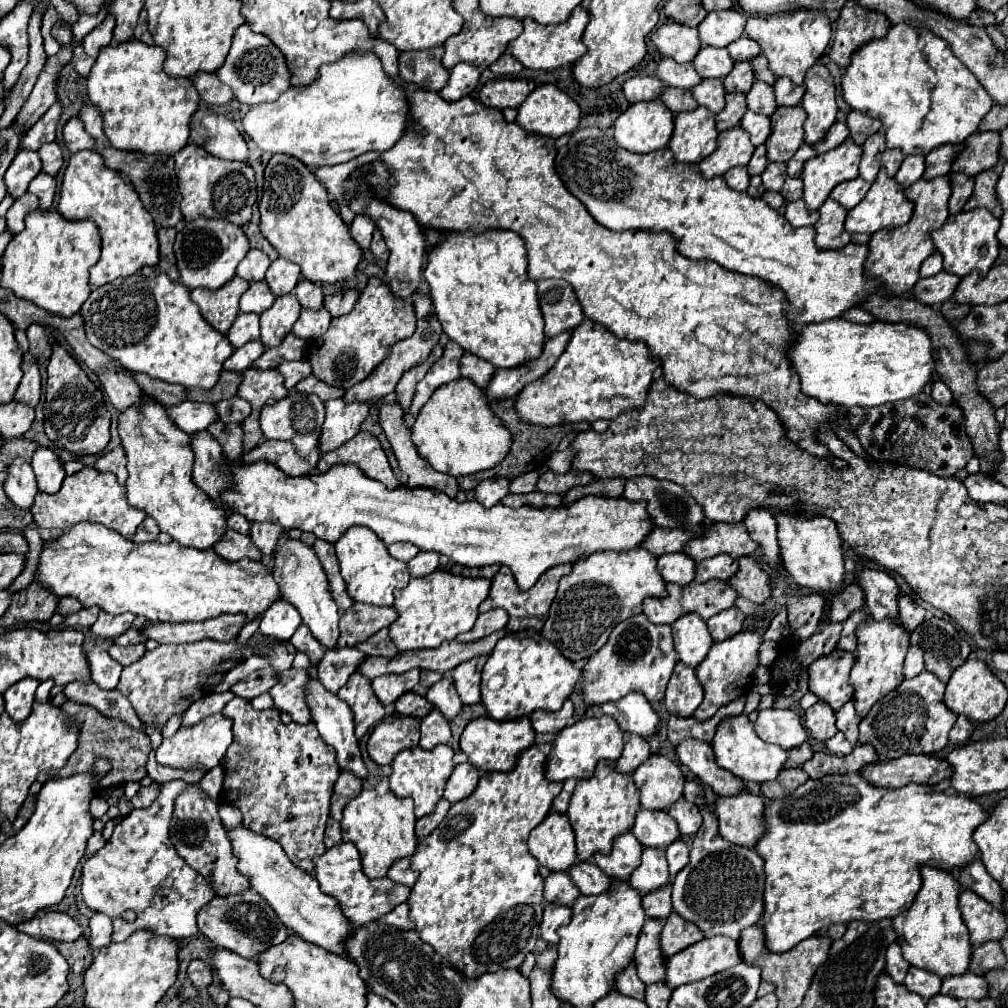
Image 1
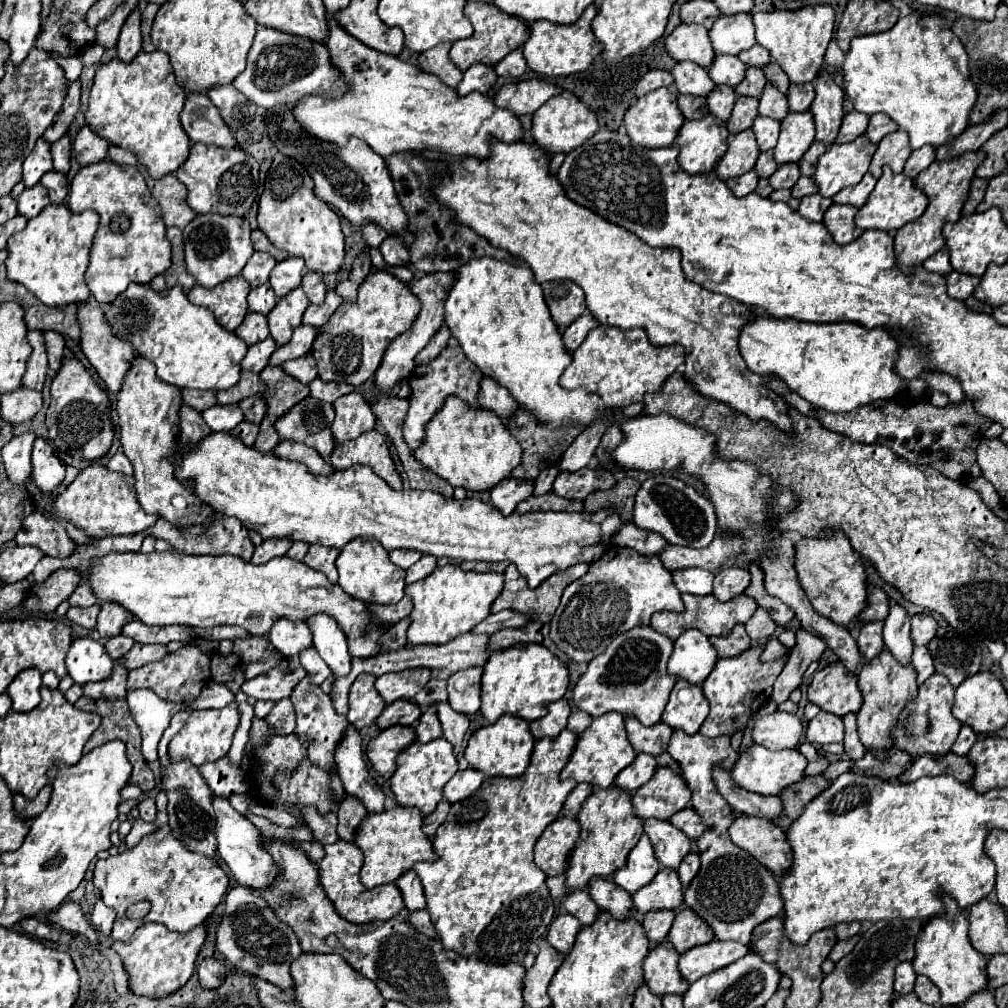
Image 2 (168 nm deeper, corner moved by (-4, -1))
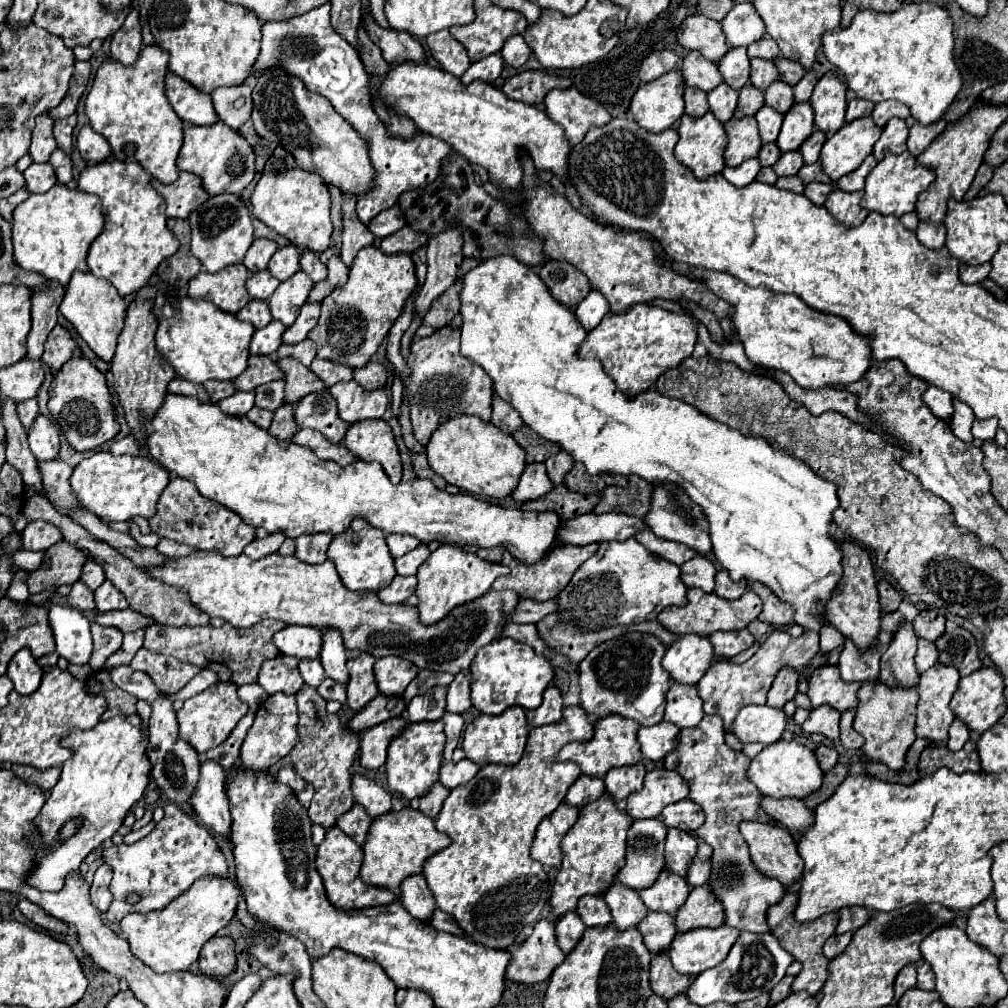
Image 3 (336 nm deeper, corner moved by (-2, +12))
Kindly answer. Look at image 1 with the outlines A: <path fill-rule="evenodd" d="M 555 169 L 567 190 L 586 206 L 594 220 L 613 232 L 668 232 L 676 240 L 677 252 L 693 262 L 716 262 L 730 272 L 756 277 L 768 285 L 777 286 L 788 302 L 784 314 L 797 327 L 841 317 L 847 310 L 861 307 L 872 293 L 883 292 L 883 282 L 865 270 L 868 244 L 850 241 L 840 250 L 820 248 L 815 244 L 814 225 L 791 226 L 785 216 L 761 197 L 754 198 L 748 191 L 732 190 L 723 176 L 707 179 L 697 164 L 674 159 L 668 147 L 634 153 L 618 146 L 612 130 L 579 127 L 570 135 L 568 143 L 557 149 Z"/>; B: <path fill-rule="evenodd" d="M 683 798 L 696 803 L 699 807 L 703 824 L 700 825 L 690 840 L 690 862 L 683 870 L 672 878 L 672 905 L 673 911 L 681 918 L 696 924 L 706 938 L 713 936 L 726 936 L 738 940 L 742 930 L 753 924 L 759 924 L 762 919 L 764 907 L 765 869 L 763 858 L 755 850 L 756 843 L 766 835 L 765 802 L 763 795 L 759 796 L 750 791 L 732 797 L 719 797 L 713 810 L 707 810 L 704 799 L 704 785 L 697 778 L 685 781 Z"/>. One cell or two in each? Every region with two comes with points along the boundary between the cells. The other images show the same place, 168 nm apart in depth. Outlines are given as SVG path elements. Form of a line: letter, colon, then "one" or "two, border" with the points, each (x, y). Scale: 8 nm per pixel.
A: one
B: two, border (713, 810), (718, 821), (718, 832), (727, 841), (754, 849)

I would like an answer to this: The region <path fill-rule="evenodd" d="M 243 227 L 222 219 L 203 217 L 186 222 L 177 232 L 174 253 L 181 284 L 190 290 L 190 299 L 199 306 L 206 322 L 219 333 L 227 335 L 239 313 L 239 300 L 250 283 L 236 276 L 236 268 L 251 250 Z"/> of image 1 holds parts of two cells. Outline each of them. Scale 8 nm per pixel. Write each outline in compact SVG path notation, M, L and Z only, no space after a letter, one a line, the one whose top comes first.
M200 217L193 222L186 222L184 228L177 232L173 246L181 284L187 286L189 290L199 287L209 290L220 288L236 275L239 262L251 250L248 242L243 227L222 219Z
M234 276L232 280L215 290L193 288L190 299L199 306L206 322L219 333L227 335L239 313L239 300L250 283Z

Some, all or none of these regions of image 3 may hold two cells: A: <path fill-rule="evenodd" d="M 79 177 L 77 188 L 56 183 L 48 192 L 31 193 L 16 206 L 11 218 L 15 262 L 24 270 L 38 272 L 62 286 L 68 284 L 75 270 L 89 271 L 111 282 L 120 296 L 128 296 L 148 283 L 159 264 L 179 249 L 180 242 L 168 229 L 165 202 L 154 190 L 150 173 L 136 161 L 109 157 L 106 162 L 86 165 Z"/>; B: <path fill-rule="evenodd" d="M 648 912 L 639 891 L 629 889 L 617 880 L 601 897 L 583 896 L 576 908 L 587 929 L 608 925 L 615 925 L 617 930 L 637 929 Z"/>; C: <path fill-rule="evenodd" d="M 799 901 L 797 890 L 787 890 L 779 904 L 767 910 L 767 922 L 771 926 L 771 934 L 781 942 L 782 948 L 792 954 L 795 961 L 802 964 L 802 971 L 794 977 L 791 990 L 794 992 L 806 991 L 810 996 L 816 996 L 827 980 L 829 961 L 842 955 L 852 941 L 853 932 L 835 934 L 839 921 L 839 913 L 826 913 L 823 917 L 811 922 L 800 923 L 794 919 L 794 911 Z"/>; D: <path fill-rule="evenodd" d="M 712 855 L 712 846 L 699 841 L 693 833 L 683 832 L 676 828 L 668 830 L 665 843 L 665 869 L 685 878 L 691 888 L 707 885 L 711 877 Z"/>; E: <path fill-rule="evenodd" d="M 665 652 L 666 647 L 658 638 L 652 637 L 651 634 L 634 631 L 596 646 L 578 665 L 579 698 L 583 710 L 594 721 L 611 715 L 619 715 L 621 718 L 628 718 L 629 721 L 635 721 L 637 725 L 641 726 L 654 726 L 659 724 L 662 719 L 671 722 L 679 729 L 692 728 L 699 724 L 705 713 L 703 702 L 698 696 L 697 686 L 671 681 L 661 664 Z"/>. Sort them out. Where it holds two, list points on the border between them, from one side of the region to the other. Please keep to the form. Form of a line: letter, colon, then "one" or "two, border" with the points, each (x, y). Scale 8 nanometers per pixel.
A: two, border (77, 188), (99, 199), (104, 217), (103, 229), (91, 242), (86, 254), (89, 270)
B: two, border (600, 897), (607, 905), (613, 924)
C: two, border (835, 934), (822, 946), (823, 955), (828, 961)
D: two, border (699, 841), (692, 860), (685, 878)
E: two, border (671, 681), (665, 694), (663, 718)

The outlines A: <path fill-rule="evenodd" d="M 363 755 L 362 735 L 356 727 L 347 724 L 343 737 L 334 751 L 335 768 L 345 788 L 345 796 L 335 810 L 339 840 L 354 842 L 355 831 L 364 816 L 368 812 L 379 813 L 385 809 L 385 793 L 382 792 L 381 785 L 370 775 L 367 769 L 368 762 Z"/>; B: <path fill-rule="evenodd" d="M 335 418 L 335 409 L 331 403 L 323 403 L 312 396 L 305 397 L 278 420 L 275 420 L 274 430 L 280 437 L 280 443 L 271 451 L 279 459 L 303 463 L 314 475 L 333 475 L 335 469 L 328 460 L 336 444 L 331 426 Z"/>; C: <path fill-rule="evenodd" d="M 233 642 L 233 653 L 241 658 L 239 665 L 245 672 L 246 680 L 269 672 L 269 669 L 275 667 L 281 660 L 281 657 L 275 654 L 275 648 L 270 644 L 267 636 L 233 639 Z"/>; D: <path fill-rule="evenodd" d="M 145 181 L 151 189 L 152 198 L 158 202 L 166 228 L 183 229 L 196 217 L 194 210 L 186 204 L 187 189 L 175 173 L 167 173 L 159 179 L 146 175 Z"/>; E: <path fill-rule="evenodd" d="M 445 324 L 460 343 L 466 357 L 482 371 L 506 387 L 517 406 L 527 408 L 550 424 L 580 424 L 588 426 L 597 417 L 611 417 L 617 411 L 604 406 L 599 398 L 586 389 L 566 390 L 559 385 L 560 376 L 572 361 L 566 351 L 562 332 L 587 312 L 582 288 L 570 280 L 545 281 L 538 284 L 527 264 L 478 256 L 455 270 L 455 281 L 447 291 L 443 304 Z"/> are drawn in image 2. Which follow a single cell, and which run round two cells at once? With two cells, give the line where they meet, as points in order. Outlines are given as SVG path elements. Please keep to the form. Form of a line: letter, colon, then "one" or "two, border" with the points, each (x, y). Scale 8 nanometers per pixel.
A: two, border (345, 794), (355, 796), (368, 811)
B: two, border (281, 440), (288, 439), (303, 442), (311, 446), (327, 461)
C: one
D: one
E: two, border (541, 284), (541, 291), (550, 318), (561, 333)

